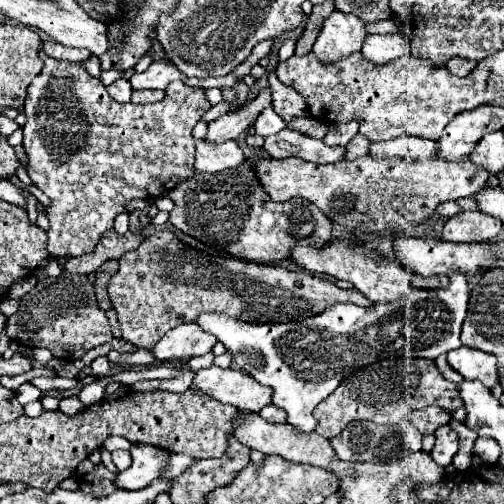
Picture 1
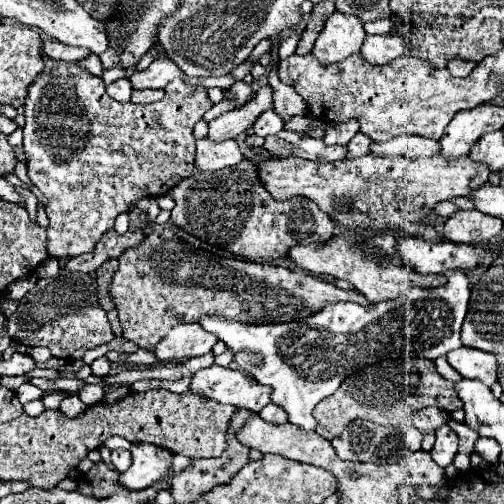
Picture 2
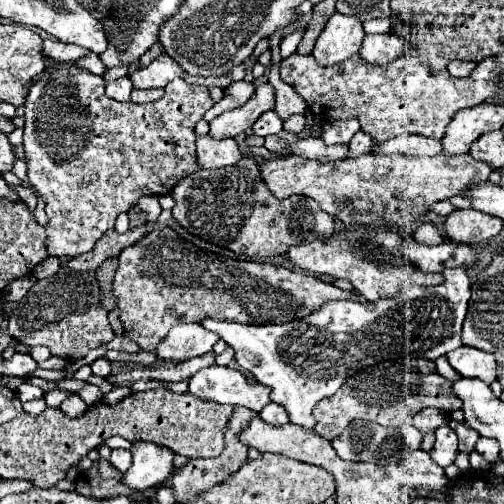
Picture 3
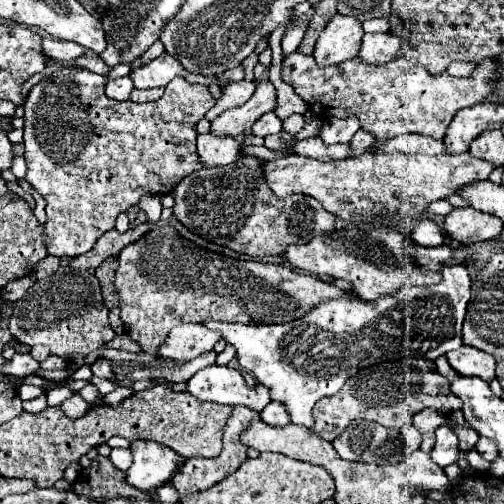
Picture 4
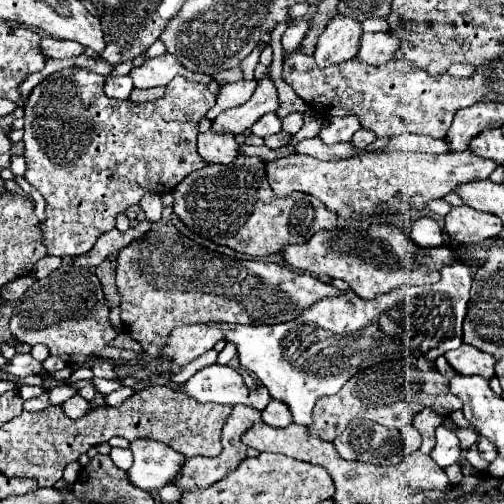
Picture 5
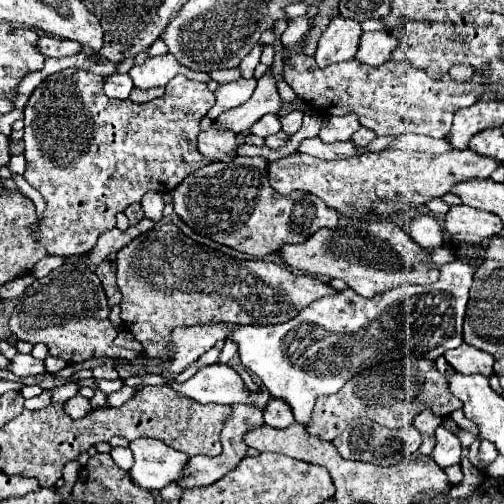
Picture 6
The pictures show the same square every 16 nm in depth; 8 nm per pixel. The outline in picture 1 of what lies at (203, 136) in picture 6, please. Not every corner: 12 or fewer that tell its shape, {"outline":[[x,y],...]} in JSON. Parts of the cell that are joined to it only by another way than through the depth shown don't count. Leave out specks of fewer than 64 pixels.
{"outline":[[234,140],[196,142],[194,168],[216,174],[244,162]]}

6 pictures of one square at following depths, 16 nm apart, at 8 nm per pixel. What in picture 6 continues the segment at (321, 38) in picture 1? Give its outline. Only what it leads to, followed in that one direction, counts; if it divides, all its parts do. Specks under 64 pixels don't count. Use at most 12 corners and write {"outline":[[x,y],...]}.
{"outline":[[342,16],[318,40],[316,64],[354,58],[360,22]]}

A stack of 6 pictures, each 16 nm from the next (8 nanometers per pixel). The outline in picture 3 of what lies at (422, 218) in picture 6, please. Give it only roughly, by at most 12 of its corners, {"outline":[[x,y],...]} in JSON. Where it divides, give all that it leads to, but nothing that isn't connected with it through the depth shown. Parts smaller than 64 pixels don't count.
{"outline":[[420,222],[414,238],[420,242],[442,242],[440,232],[430,222]]}

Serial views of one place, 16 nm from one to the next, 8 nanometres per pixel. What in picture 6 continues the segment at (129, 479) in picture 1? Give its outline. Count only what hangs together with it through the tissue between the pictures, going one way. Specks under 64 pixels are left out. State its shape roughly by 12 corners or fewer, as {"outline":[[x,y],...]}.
{"outline":[[152,438],[130,442],[130,480],[144,490],[176,482],[188,456]]}

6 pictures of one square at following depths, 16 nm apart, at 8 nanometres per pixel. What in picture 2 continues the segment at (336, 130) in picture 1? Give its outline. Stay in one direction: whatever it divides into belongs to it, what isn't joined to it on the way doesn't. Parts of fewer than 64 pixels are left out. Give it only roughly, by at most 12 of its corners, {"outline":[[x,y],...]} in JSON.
{"outline":[[356,120],[328,124],[324,144],[346,146],[360,126]]}

